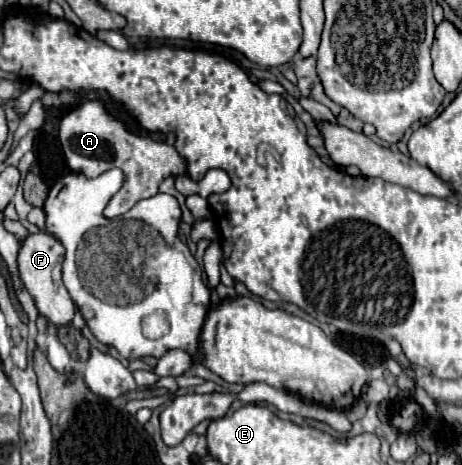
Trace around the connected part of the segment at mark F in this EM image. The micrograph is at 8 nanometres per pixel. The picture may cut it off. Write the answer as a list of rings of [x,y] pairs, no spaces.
[[[45,232],[29,234],[21,242],[21,250],[19,250],[19,274],[21,274],[21,280],[23,280],[25,288],[29,290],[29,294],[35,298],[35,304],[37,304],[39,312],[45,318],[49,318],[55,326],[69,324],[73,320],[73,312],[75,312],[75,304],[73,304],[73,300],[71,300],[67,288],[63,286],[63,280],[61,280],[63,258],[65,258],[65,248],[51,234],[45,234]]]

